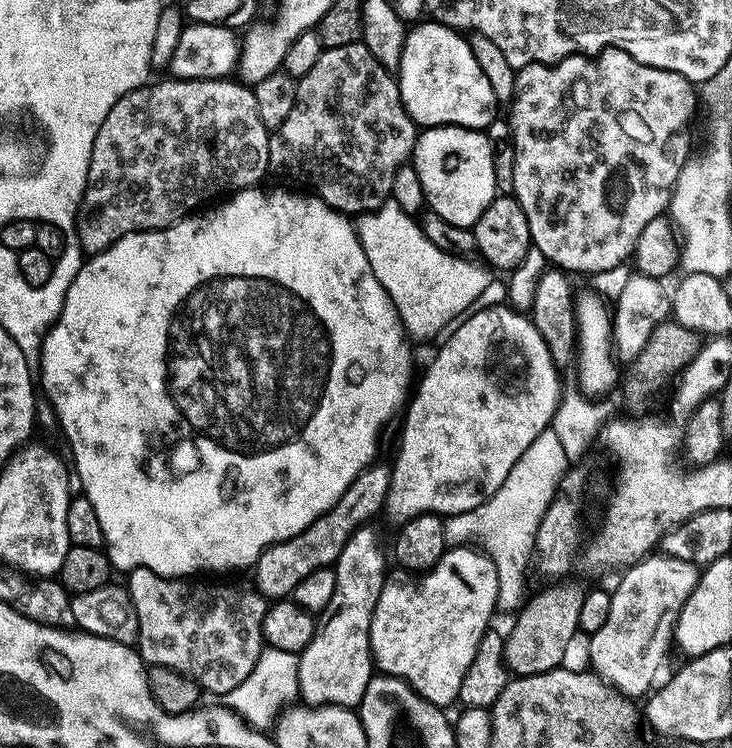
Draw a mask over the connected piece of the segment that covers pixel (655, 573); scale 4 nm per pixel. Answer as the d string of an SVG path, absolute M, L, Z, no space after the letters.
M649 554L621 576L624 577L616 588L611 589L610 618L587 637L588 660L592 663L589 664L591 671L623 696L637 698L643 697L657 683L656 675L668 656L668 647L674 644L678 614L700 581L700 572L689 561Z

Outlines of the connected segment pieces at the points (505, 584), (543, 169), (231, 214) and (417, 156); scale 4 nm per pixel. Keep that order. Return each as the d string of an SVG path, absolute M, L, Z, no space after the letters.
M552 431L538 434L534 442L526 449L526 454L514 462L514 470L506 474L506 482L495 492L482 506L474 510L466 510L457 516L449 516L444 520L444 537L449 546L475 546L485 556L490 557L498 570L498 598L496 599L497 609L502 613L515 613L523 605L526 599L524 592L524 579L528 576L528 567L534 564L534 553L536 550L536 535L538 526L548 509L548 503L556 496L564 473L568 471L570 461L562 450L561 440Z
M603 48L597 56L577 54L568 56L565 60L557 60L555 64L527 64L525 68L519 69L510 107L512 107L511 141L514 150L514 186L511 195L515 196L528 219L532 248L540 251L552 263L549 265L569 274L575 274L575 272L595 274L625 263L635 253L638 234L646 230L646 222L654 222L654 218L665 215L672 200L672 191L681 165L668 153L668 143L691 122L692 115L694 117L697 115L698 92L692 81L677 72L646 66L630 58L626 50Z
M264 186L243 188L241 192L233 192L223 202L212 206L217 206L217 208L209 207L207 210L189 214L168 228L157 228L154 232L126 234L118 242L111 244L105 252L97 252L81 263L74 282L70 282L70 290L66 290L66 302L62 306L62 314L56 319L48 335L44 337L39 367L44 390L48 394L53 410L56 411L57 418L60 419L60 428L64 431L69 446L72 447L73 461L71 460L71 463L74 465L75 479L76 476L80 479L79 491L86 498L90 498L94 511L98 513L98 522L102 526L104 535L104 548L109 562L117 573L127 574L133 572L135 568L149 568L159 576L192 578L197 574L212 574L208 572L232 572L235 568L251 569L256 559L272 544L286 542L294 538L294 534L302 534L306 526L310 526L319 516L326 514L340 501L342 494L346 494L346 490L354 482L354 478L358 478L358 474L366 471L377 459L376 447L380 444L380 431L395 418L396 411L398 411L398 416L409 399L410 389L414 384L412 352L408 349L410 337L404 330L404 324L400 321L400 315L390 294L386 294L382 282L374 278L374 270L370 270L370 262L366 262L366 254L360 245L355 223L345 213L331 208L319 196L305 194L300 190L292 191L296 192L287 192L284 188L272 188L267 192Z
M444 124L441 128L424 128L417 135L410 163L417 171L424 191L424 203L438 218L446 218L459 228L475 229L482 210L496 199L494 182L494 145L488 133L475 128Z

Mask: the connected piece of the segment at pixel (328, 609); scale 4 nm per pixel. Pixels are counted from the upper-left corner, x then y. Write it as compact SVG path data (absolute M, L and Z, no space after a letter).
M371 527L359 528L346 542L342 554L336 560L334 571L334 595L319 613L314 638L299 653L298 682L300 700L308 706L333 704L339 708L355 709L366 686L374 675L374 661L370 646L370 622L374 606L378 606L378 594L382 594L386 567L384 552L371 532Z

